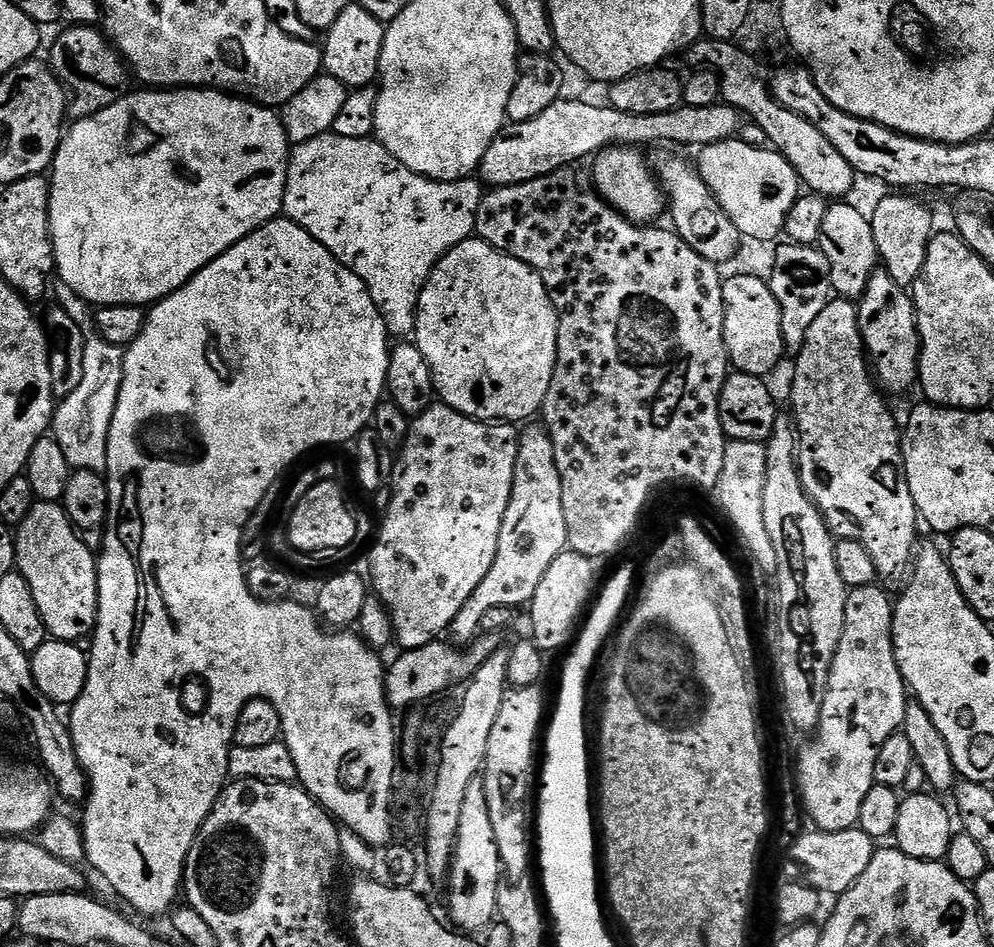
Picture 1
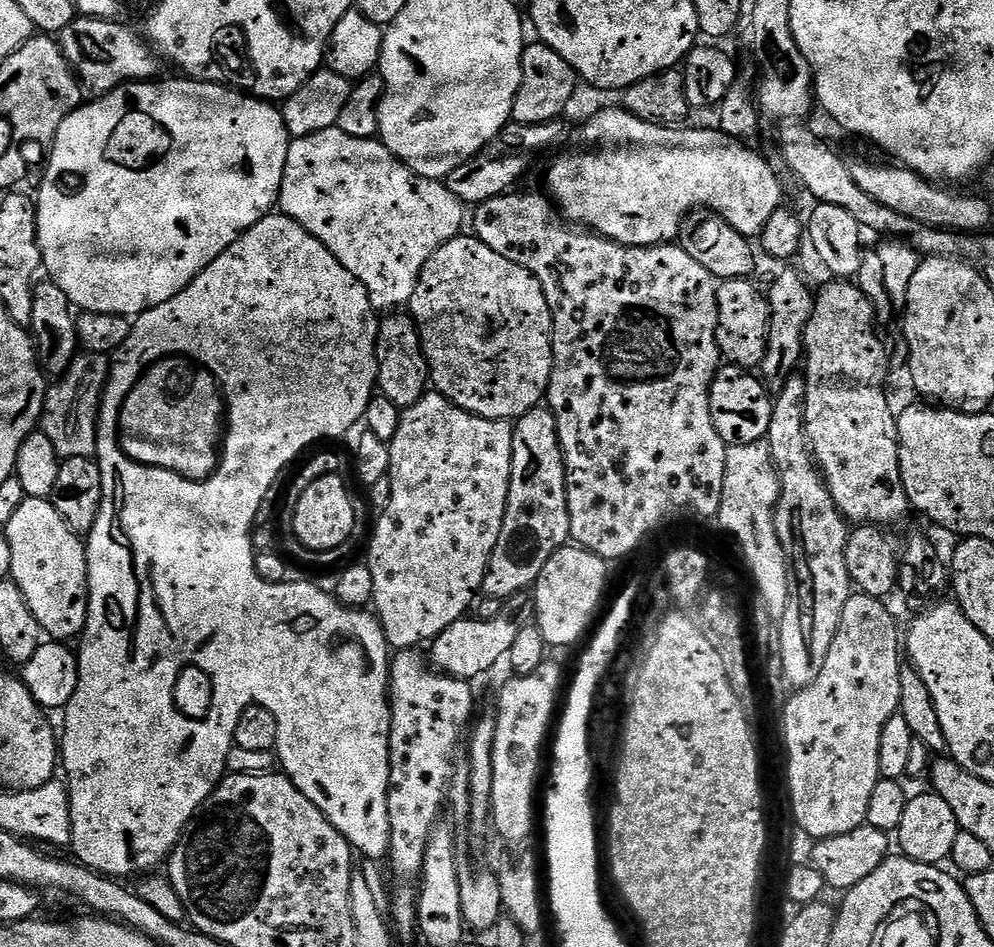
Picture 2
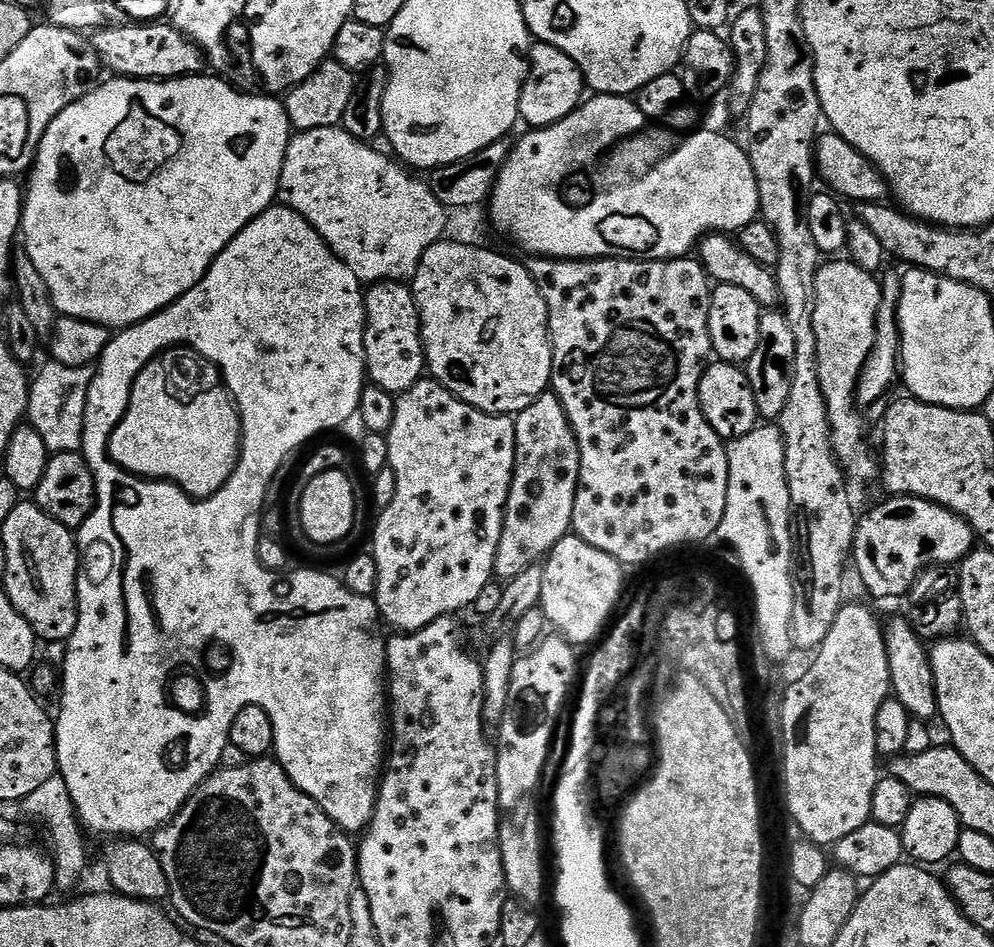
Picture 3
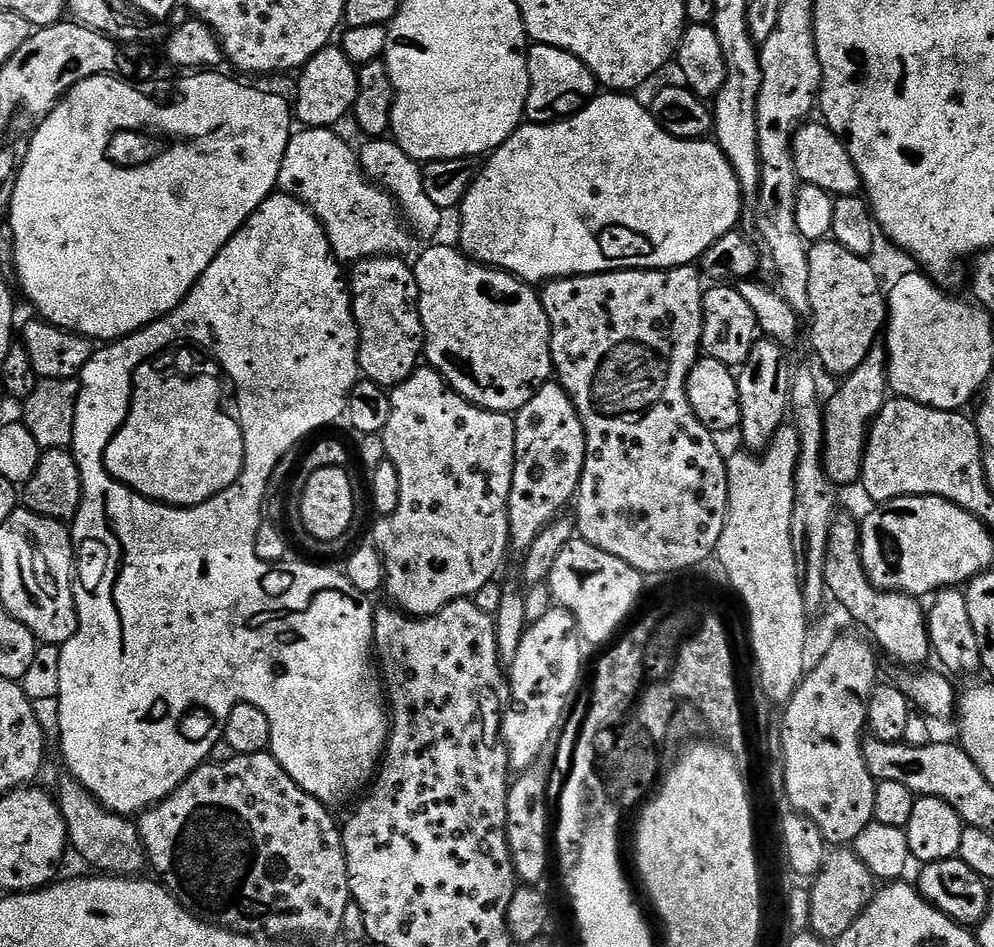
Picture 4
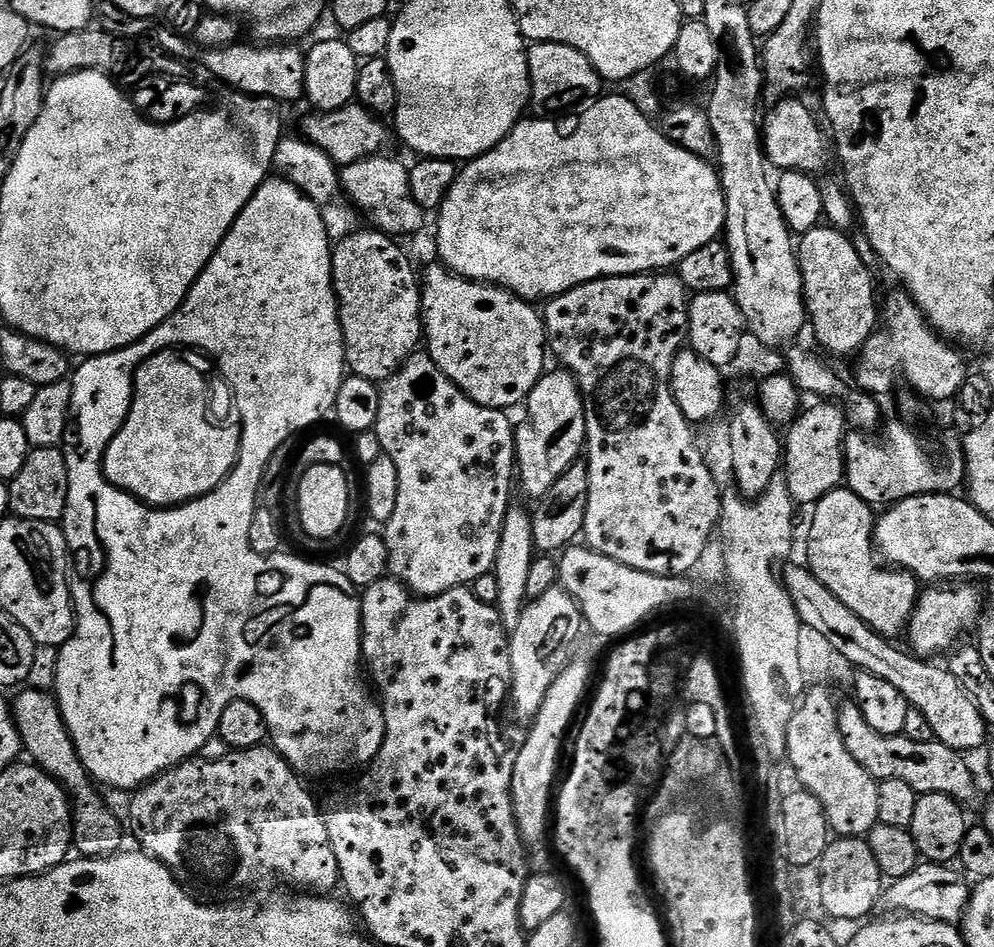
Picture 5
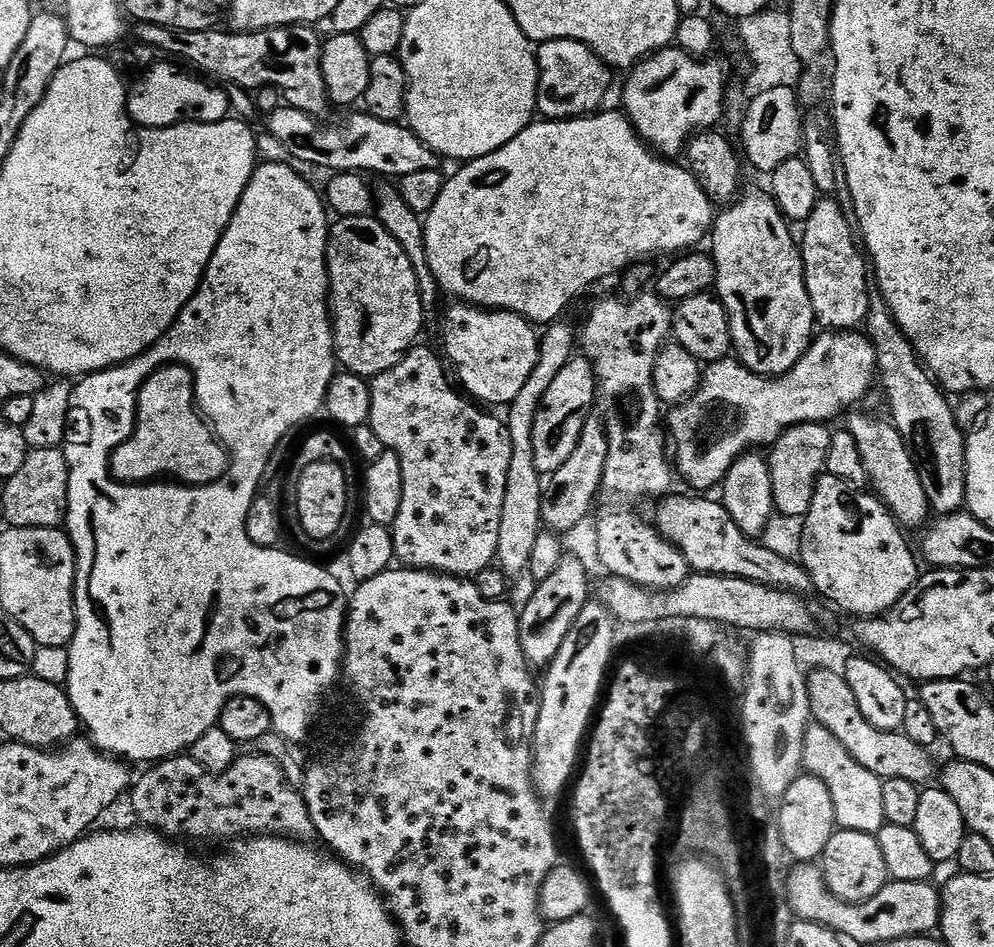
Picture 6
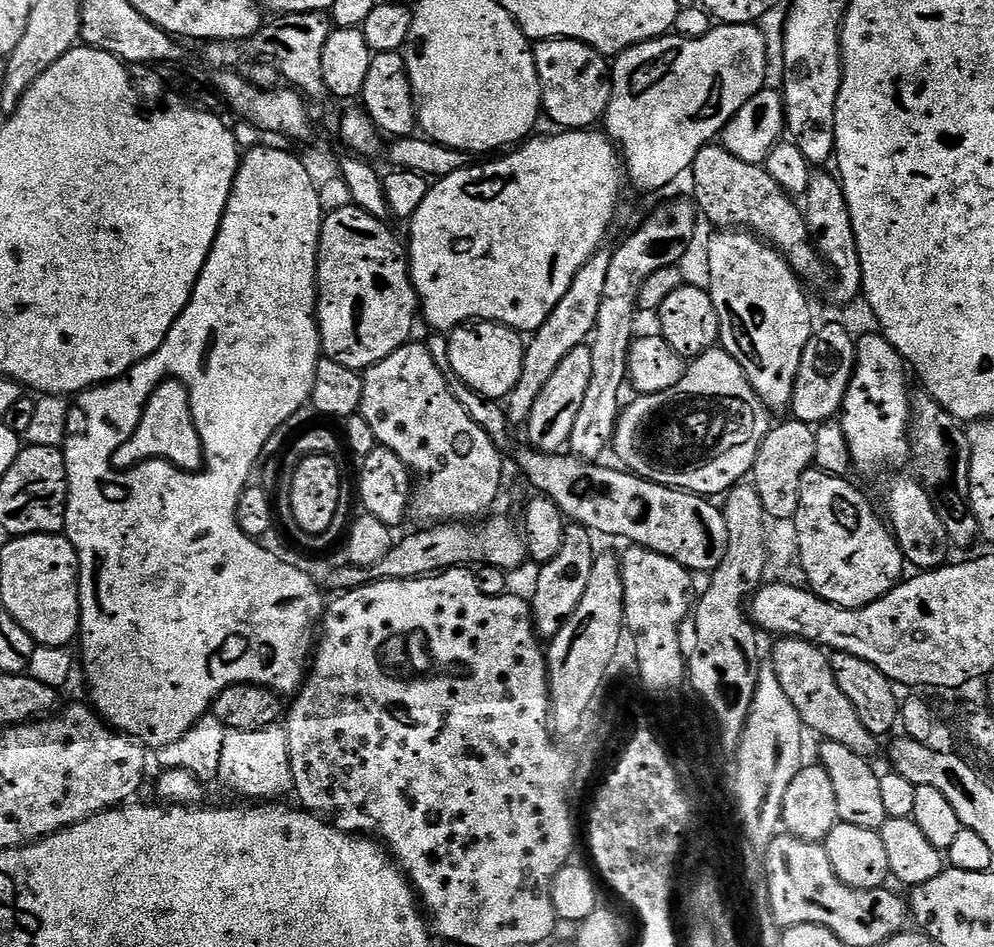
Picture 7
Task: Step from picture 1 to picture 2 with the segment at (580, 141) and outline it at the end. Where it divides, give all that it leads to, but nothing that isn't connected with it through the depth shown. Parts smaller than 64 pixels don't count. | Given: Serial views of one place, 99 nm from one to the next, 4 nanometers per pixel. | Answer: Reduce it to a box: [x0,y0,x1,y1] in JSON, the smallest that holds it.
[446,120,564,206]

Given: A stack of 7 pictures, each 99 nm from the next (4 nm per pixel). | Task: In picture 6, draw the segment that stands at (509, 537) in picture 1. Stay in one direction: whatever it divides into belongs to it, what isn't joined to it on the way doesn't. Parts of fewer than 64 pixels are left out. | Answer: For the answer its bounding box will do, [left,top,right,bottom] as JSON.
[532,354,597,474]

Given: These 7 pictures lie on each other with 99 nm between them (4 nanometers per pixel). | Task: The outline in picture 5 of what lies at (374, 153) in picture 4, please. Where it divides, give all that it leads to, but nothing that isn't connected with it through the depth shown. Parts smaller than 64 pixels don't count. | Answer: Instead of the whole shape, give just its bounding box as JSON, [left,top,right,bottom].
[340,154,426,238]

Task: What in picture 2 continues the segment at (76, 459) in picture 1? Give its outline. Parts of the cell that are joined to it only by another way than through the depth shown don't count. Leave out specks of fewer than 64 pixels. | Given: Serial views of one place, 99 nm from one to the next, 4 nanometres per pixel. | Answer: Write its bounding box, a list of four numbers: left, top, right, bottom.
[39,351,109,460]

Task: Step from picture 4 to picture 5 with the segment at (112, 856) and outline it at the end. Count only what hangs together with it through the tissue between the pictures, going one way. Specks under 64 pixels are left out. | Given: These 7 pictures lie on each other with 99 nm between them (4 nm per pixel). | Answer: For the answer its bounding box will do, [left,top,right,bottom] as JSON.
[11,686,125,858]

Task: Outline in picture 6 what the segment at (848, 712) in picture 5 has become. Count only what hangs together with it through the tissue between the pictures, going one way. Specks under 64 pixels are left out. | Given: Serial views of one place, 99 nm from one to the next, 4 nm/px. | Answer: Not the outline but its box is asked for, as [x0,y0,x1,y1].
[806,670,933,786]

